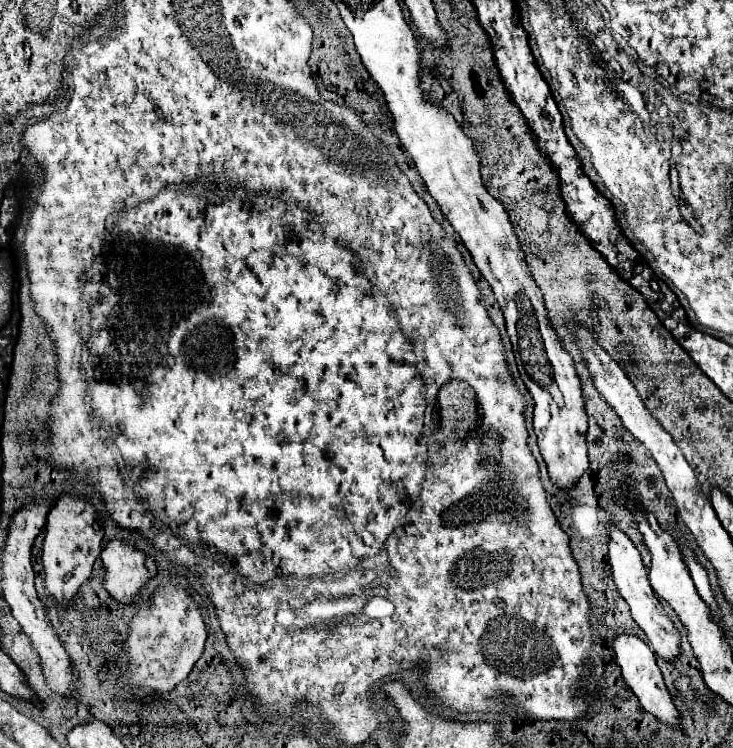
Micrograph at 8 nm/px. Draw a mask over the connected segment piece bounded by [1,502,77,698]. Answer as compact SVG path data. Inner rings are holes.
M31 502L29 506L21 508L9 524L9 534L5 540L5 548L1 554L1 590L5 594L7 604L11 606L11 614L13 618L21 624L23 632L29 634L31 646L39 656L39 664L43 670L43 676L47 680L47 686L59 694L59 696L73 696L77 690L77 676L73 670L73 662L69 658L69 654L65 652L57 632L51 628L49 618L47 618L47 610L43 606L43 602L37 598L35 586L33 586L33 568L31 568L31 546L35 536L41 532L41 528L45 526L45 518L47 518L49 506L45 506L45 502Z

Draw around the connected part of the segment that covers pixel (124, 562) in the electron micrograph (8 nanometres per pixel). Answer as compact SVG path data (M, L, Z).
M121 540L109 542L101 552L101 560L105 566L103 586L119 604L131 604L141 588L157 574L155 562Z

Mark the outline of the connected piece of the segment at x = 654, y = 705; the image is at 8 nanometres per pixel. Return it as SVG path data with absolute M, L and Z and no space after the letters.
M619 636L615 638L613 642L613 652L615 652L615 658L617 658L617 664L621 666L621 672L623 672L623 680L627 682L627 686L633 690L633 694L639 698L641 706L651 712L653 716L657 716L661 722L665 722L667 726L671 726L673 730L679 728L681 724L681 716L673 704L673 698L663 682L663 676L661 676L661 670L657 666L657 660L655 660L655 654L651 652L651 648L639 640L637 636Z

